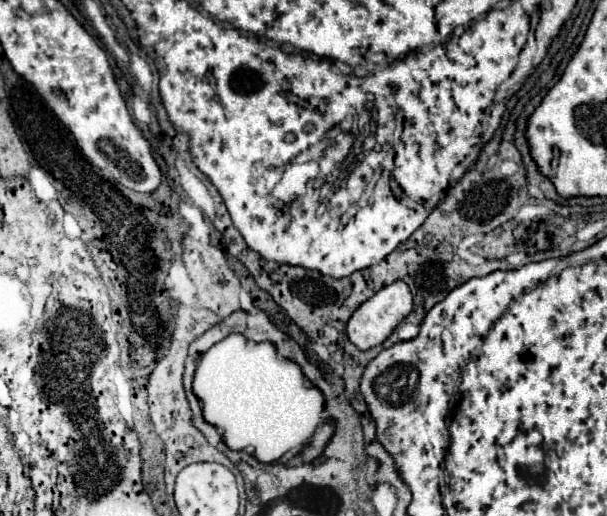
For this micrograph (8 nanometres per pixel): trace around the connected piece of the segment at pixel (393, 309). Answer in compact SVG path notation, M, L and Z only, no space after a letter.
M397 280L385 288L381 288L375 296L371 296L367 302L363 302L351 316L349 324L347 324L347 336L349 340L359 348L359 350L369 350L377 344L381 344L395 328L397 324L409 316L409 312L413 310L413 298L411 292L407 288L405 282Z

